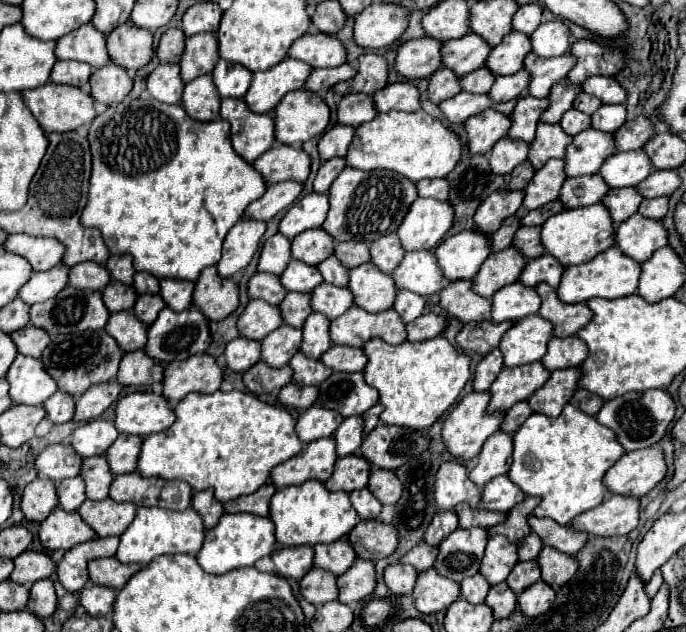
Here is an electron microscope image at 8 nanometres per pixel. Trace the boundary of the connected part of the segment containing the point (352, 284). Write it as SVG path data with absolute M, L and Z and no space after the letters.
M366 262L358 268L352 268L348 280L348 290L354 296L354 304L366 312L382 312L392 308L396 298L396 286L390 274L376 270L374 264Z

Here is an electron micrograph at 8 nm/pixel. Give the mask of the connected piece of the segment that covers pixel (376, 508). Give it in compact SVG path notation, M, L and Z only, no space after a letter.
M366 488L350 492L350 502L362 520L376 520L382 510L382 504Z

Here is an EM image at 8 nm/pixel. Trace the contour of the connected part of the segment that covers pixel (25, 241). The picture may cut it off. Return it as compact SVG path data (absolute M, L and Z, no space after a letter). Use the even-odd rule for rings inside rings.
M28 234L8 236L2 248L12 254L20 254L22 258L28 258L34 272L50 270L52 266L60 264L64 254L64 246L60 246L60 242L56 242L54 238L34 238Z

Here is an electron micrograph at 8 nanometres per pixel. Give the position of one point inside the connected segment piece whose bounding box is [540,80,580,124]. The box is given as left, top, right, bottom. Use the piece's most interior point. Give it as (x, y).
(561, 96)

